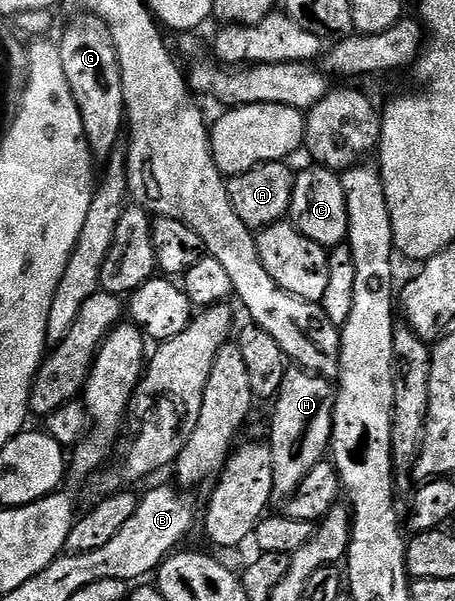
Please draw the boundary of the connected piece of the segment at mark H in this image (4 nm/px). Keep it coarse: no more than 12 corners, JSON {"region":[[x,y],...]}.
{"region":[[288,367],[273,401],[272,501],[331,446],[336,389]]}

